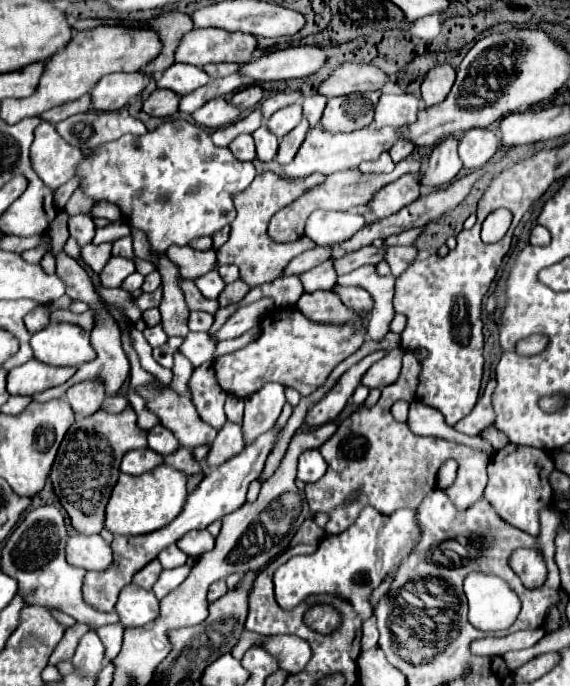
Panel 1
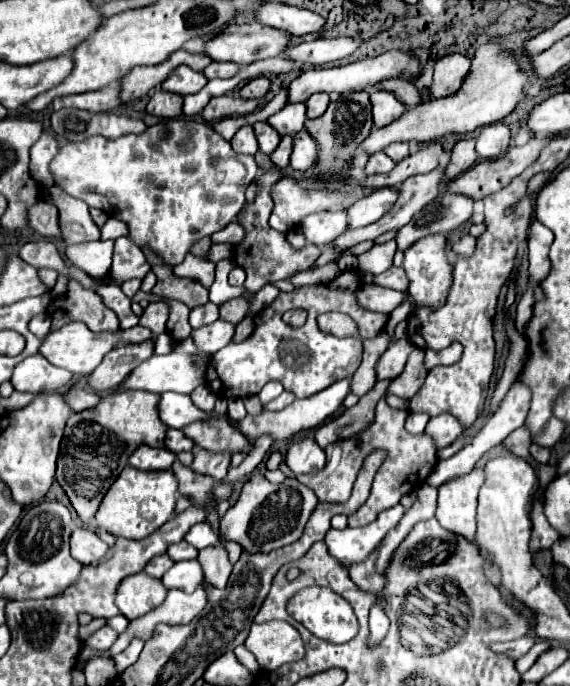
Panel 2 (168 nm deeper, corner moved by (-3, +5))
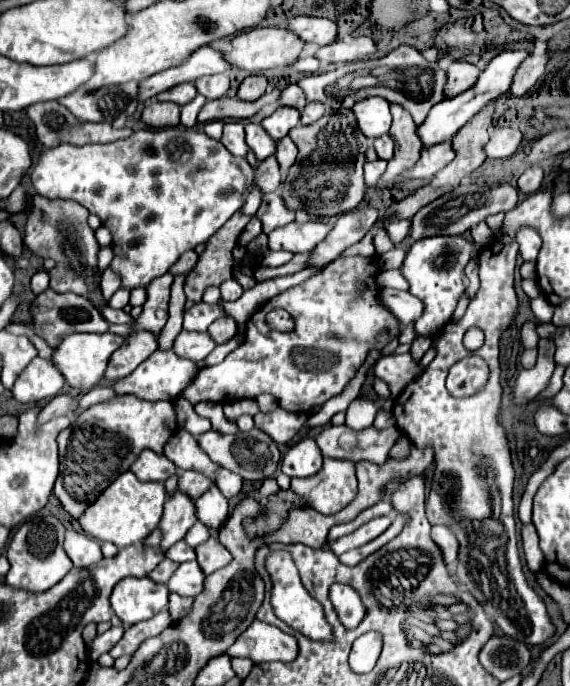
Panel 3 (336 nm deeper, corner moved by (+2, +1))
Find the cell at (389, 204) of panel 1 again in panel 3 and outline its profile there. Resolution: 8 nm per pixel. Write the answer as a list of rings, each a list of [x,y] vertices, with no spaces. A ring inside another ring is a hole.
[[[356,208],[338,218],[330,234],[310,252],[308,268],[326,268],[334,262],[346,248],[360,242],[364,234],[374,226],[380,212],[374,208]]]

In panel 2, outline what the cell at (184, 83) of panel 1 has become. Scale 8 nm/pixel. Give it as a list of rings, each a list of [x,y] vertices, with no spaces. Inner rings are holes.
[[[179,66],[161,86],[167,92],[189,96],[189,94],[197,94],[205,84],[207,84],[207,78],[203,72],[197,72],[189,66]]]

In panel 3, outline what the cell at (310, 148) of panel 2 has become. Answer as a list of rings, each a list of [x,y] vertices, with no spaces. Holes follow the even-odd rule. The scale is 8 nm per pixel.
[[[288,136],[282,138],[282,140],[276,144],[276,160],[278,160],[278,164],[280,164],[280,172],[282,172],[282,174],[288,172],[290,164],[296,160],[296,154],[298,154],[298,148],[296,148],[296,144],[294,144]]]

